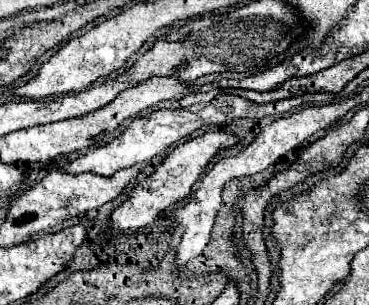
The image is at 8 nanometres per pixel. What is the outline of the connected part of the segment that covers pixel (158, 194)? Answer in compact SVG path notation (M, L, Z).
M209 132L203 134L199 138L193 138L181 146L177 146L171 154L167 154L155 168L153 174L149 174L145 180L137 182L131 190L131 194L127 196L125 202L121 202L121 206L117 206L111 216L109 216L109 224L107 224L107 232L125 232L125 230L137 230L143 228L147 224L151 224L161 210L169 208L173 202L183 200L189 192L191 186L197 182L197 178L201 176L201 172L205 170L207 162L223 148L229 148L235 144L235 138L227 132Z

